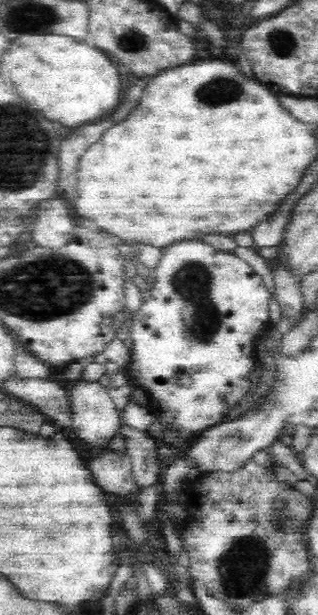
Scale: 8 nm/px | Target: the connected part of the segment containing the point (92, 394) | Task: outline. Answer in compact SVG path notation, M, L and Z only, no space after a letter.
M80 378L69 381L67 396L69 407L73 413L74 428L78 438L86 440L96 449L101 450L116 433L121 424L121 412L116 410L116 405L110 398L108 386L102 385L98 380Z

